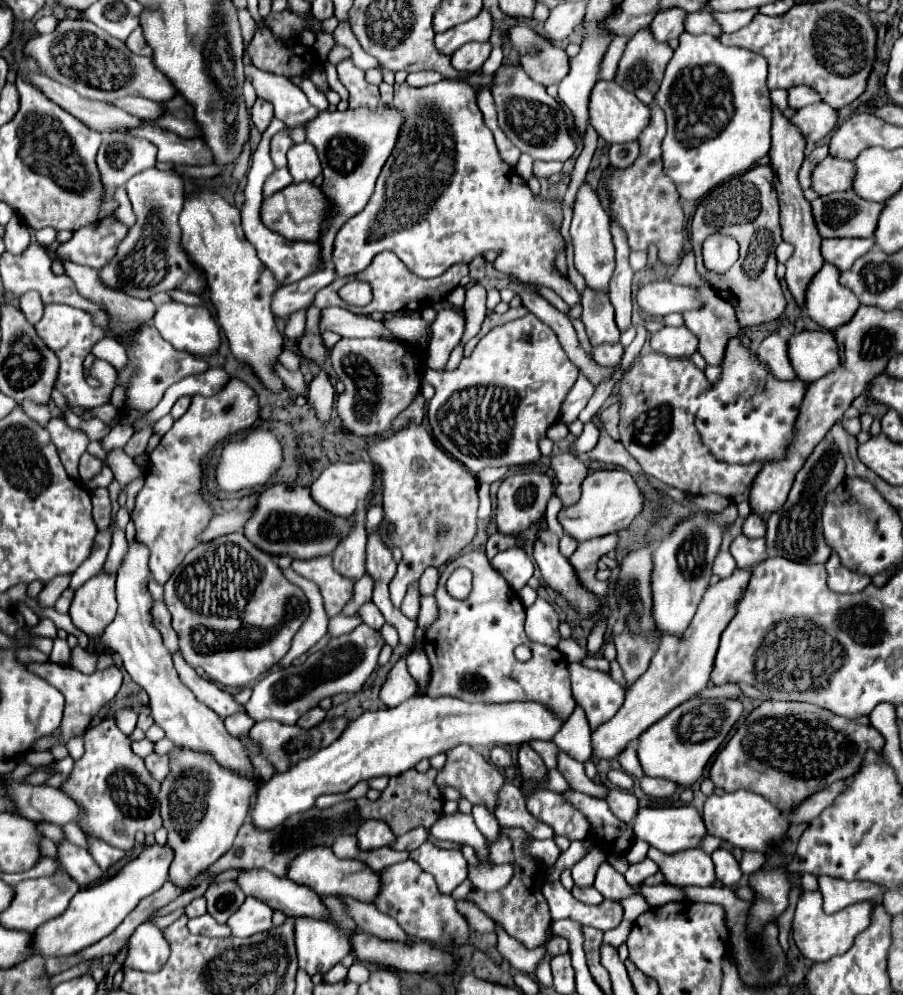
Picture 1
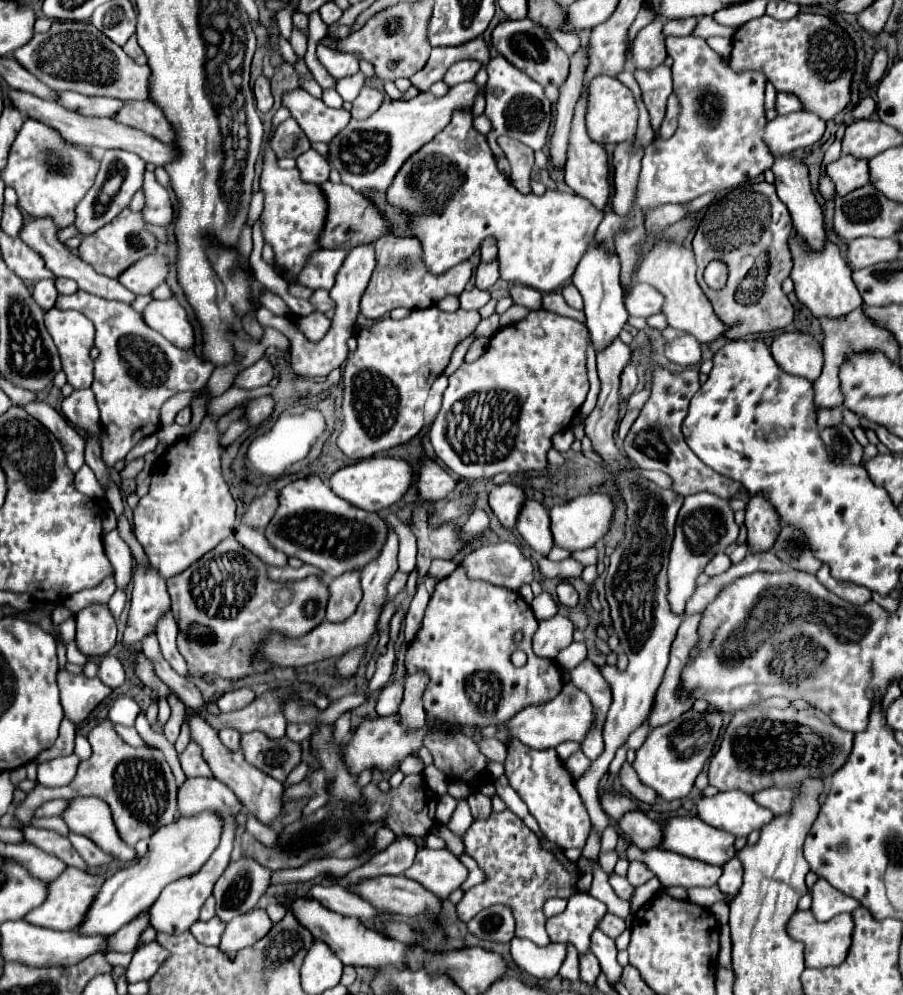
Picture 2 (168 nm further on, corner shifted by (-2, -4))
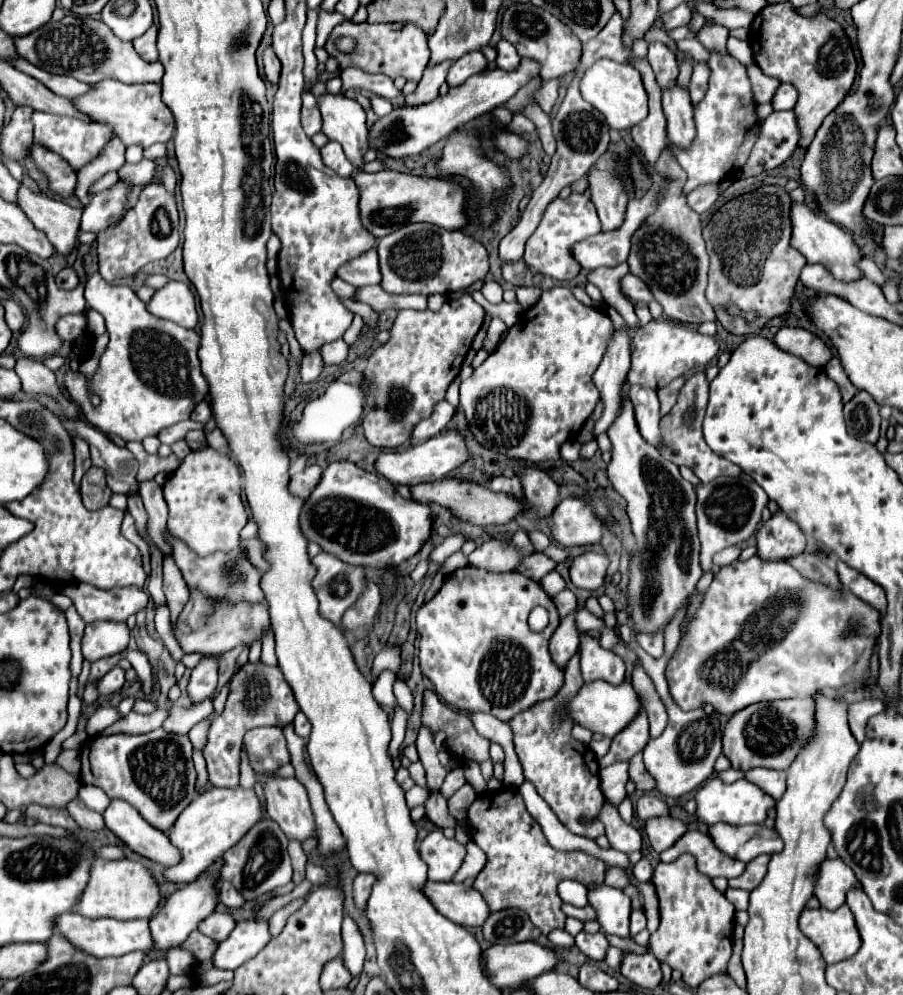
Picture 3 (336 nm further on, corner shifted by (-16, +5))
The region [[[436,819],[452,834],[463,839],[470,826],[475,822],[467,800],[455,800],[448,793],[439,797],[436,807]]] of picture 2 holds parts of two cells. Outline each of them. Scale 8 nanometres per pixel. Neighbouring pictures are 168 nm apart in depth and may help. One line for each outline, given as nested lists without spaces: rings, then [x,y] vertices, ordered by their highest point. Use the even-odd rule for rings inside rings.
[[[448,793],[445,796],[439,797],[436,807],[436,819],[439,825],[446,825],[449,818],[452,816],[454,809],[456,809],[457,800],[455,800]]]
[[[461,799],[457,800],[456,809],[454,809],[452,816],[444,827],[452,834],[463,839],[463,836],[474,822],[475,819],[472,817],[468,801]]]

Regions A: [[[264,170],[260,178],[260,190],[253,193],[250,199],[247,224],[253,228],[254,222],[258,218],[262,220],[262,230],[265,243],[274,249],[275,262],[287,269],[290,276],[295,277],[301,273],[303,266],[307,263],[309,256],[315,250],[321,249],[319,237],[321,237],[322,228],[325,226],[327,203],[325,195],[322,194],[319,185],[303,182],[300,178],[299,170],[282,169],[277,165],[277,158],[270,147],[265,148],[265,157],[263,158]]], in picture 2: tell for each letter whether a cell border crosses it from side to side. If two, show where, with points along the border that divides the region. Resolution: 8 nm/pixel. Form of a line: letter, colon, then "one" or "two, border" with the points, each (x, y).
A: two, border (260, 188), (263, 194), (263, 206), (259, 217)

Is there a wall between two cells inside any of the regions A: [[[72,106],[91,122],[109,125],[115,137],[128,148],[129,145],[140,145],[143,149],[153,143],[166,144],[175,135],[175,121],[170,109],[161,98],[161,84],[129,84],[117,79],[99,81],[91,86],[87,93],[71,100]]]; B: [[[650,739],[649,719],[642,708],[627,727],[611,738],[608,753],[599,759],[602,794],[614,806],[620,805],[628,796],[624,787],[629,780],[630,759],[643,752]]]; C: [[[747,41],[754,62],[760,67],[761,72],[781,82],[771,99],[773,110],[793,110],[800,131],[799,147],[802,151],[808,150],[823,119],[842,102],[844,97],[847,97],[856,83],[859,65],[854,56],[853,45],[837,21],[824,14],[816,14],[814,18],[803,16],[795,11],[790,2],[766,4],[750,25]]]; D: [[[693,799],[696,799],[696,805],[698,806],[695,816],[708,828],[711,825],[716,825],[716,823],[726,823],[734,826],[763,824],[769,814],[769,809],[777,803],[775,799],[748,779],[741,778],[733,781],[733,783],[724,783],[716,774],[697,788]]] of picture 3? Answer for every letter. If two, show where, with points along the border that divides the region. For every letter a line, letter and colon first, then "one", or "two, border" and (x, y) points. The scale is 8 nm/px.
A: one
B: two, border (628, 762), (614, 762), (601, 769)
C: two, border (781, 83), (789, 82), (797, 92), (793, 110)
D: one

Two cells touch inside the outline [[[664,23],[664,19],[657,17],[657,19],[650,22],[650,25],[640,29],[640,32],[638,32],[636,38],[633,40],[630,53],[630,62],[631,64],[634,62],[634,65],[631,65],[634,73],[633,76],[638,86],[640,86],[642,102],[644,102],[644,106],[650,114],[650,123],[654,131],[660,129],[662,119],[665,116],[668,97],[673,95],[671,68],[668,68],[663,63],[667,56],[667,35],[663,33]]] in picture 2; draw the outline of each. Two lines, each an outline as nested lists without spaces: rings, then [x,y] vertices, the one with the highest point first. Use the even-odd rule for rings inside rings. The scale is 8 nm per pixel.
[[[657,17],[650,25],[640,29],[631,47],[632,68],[650,70],[663,64],[667,56],[664,23],[664,19]]]
[[[663,63],[650,70],[632,68],[632,71],[642,92],[642,102],[650,114],[652,129],[657,131],[665,116],[668,97],[673,95],[671,68]]]

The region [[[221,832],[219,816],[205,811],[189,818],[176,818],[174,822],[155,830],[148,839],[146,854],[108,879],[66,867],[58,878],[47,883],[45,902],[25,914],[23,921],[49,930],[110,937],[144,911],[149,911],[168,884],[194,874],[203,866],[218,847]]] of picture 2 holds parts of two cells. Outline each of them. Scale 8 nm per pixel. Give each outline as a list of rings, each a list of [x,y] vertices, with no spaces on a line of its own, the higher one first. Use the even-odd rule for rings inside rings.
[[[210,811],[189,818],[176,818],[174,822],[155,830],[148,839],[148,851],[144,856],[105,879],[75,933],[106,937],[116,934],[122,926],[149,911],[168,884],[194,874],[203,866],[218,847],[221,832],[221,819]]]
[[[66,867],[58,878],[47,883],[45,902],[42,902],[41,906],[33,908],[29,914],[25,914],[23,921],[28,921],[33,926],[49,928],[49,930],[75,931],[78,924],[82,923],[88,907],[92,904],[104,881],[105,879],[100,875],[94,876],[88,871]]]

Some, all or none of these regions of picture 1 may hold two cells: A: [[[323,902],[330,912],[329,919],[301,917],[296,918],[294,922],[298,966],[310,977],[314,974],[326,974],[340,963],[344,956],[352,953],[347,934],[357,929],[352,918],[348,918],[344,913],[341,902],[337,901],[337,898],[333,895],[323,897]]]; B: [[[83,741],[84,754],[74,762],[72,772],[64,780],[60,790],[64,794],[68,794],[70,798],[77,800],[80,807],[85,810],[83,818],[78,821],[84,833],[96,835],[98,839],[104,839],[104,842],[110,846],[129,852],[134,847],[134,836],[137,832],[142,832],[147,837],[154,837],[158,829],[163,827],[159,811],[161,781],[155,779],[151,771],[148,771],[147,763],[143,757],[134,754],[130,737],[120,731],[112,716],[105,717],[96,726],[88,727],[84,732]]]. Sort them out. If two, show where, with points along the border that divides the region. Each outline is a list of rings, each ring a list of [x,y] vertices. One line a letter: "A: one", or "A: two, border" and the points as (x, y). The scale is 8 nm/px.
A: one
B: one

